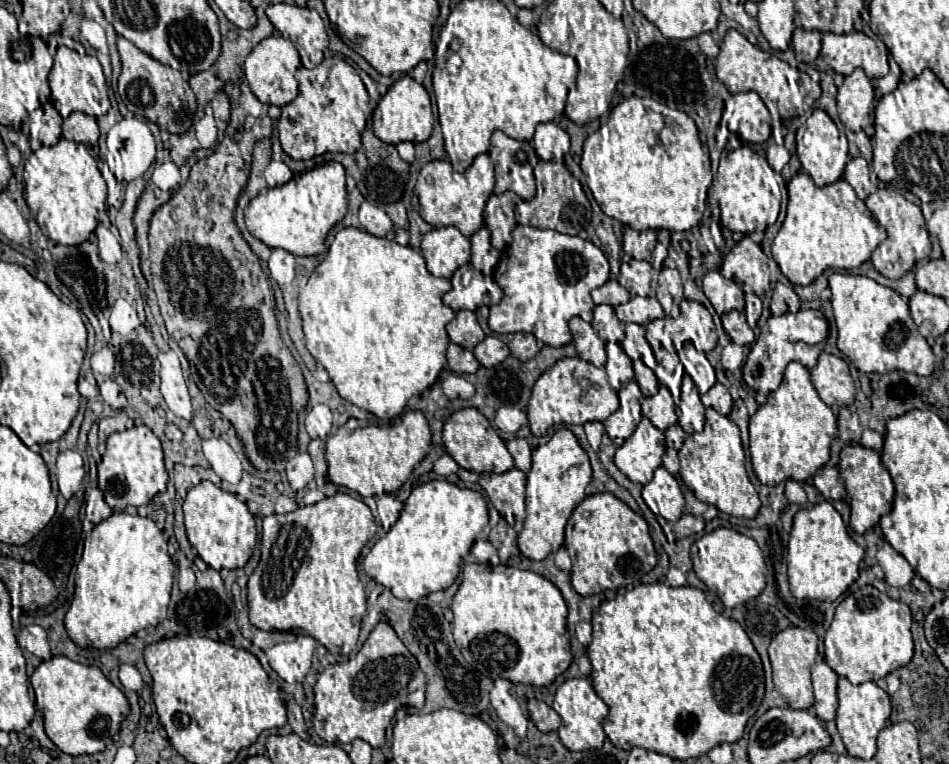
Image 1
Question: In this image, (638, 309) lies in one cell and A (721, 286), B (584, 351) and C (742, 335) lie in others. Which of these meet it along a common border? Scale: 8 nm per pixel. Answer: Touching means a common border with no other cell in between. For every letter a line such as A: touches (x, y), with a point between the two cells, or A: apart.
A: apart
B: apart
C: apart

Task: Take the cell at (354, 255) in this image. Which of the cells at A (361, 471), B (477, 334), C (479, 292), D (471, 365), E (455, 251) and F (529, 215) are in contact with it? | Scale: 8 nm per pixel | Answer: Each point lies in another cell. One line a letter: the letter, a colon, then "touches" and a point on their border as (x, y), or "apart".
A: touches (398, 415)
B: touches (446, 329)
C: touches (445, 293)
D: touches (445, 355)
E: touches (429, 270)
F: apart

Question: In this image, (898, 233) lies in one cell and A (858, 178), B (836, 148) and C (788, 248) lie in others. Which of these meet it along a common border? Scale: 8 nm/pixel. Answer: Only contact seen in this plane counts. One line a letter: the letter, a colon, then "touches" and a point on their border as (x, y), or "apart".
A: touches (869, 194)
B: apart
C: touches (880, 226)

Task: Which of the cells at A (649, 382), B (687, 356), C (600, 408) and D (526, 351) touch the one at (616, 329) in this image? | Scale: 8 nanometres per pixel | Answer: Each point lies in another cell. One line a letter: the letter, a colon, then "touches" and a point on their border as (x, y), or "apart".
A: apart
B: apart
C: apart
D: apart

